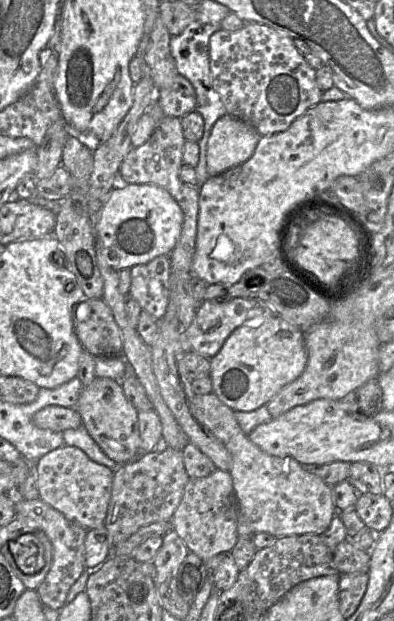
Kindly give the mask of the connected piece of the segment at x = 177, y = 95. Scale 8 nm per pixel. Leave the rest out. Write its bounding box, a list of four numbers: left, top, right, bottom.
[158,74,195,118]

